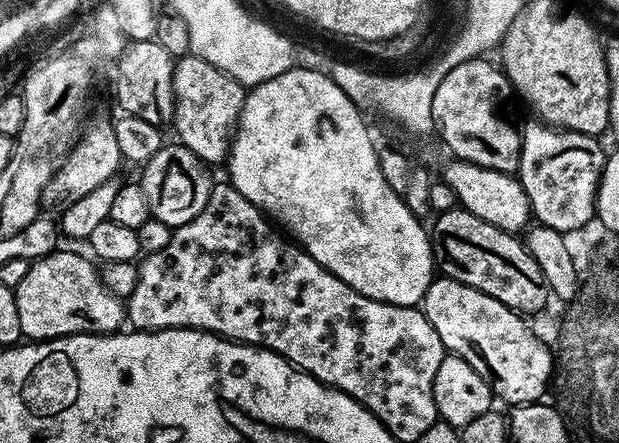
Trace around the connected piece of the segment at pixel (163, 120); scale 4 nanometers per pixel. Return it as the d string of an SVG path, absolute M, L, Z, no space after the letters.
M158 39L153 40L131 40L125 45L122 57L118 60L118 77L114 80L114 96L123 109L125 115L136 116L145 122L157 126L169 125L174 119L174 66L175 57L164 50L164 46Z

